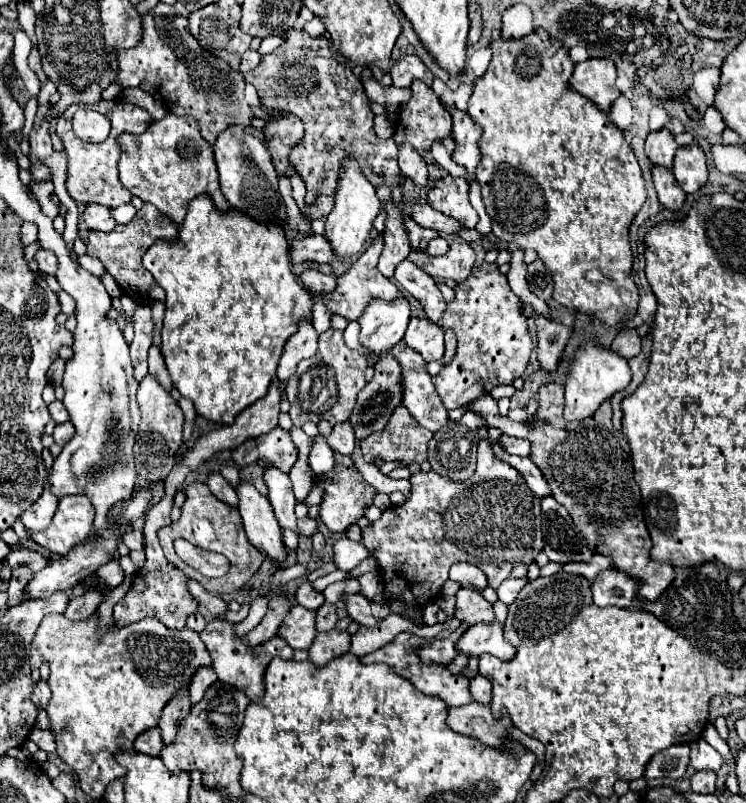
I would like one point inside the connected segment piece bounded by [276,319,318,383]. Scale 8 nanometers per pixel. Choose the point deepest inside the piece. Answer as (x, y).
(301, 345)

